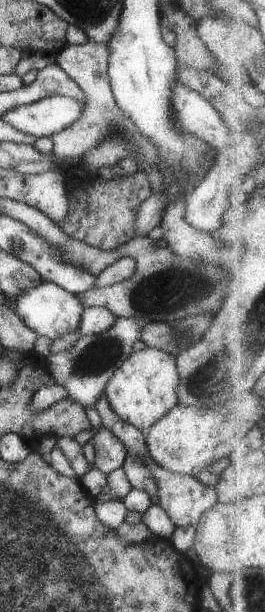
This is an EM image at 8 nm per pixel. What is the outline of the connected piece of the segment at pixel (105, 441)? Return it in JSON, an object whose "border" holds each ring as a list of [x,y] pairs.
{"border":[[[103,426],[94,434],[92,440],[94,441],[95,452],[93,467],[96,467],[105,475],[118,467],[122,467],[126,458],[125,450],[107,430],[104,430]]]}

